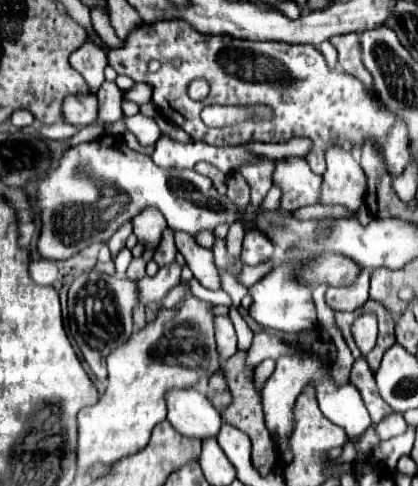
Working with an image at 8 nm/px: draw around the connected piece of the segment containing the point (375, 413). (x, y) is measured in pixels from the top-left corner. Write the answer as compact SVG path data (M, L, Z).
M364 358L356 360L350 372L350 382L358 388L358 392L362 394L362 400L372 416L372 422L380 422L386 414L390 414L390 406L386 406L386 402L382 402L376 382L374 382L374 374L370 372L370 366L364 362Z

